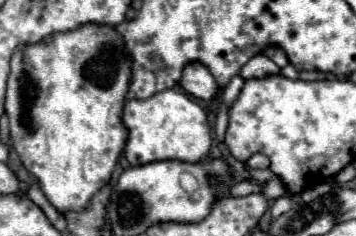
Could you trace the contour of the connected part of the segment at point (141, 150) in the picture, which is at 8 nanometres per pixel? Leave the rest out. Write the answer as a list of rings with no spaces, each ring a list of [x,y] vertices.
[[[166,89],[148,99],[126,101],[122,109],[122,123],[128,129],[124,155],[132,167],[166,159],[198,163],[208,155],[212,145],[206,111],[180,89]]]

